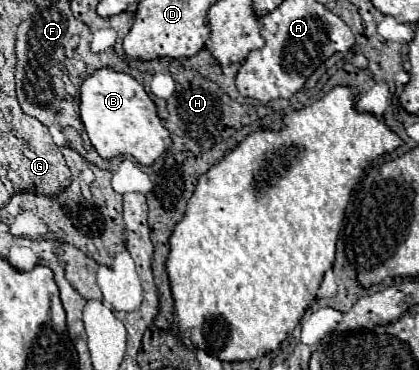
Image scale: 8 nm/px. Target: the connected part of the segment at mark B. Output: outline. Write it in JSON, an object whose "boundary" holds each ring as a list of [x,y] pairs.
{"boundary":[[[101,67],[81,83],[79,113],[89,141],[103,159],[131,155],[141,165],[151,165],[171,145],[169,131],[157,115],[151,95],[135,77],[113,67]]]}

